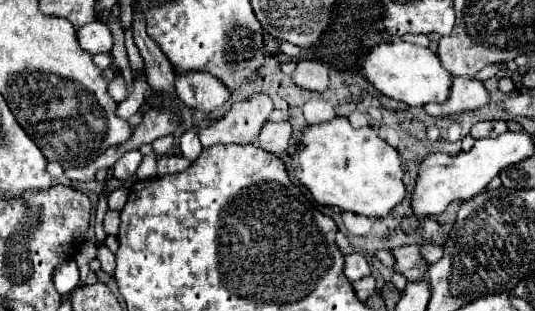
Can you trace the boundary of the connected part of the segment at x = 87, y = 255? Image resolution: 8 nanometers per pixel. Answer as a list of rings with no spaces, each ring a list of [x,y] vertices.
[[[86,241],[79,245],[75,254],[74,260],[77,262],[80,271],[81,282],[79,282],[79,288],[85,286],[85,278],[87,278],[90,270],[88,263],[97,257],[97,246],[95,243]]]

